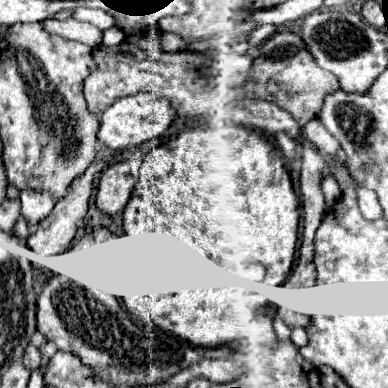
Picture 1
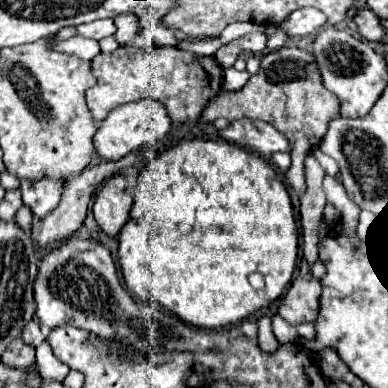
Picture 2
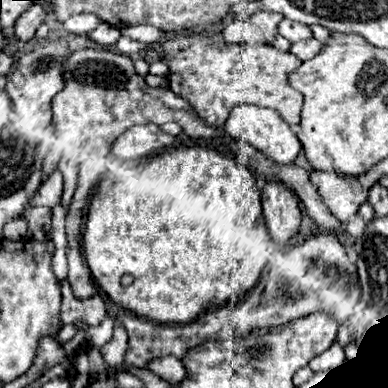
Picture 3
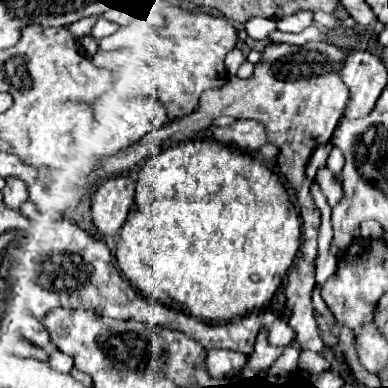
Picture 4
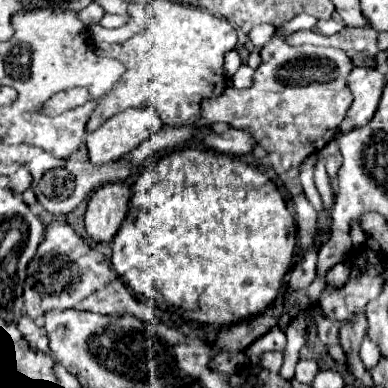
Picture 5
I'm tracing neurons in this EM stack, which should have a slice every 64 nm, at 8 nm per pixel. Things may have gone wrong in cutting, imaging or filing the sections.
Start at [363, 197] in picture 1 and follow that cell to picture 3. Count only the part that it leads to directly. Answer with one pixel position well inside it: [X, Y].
[14, 231]

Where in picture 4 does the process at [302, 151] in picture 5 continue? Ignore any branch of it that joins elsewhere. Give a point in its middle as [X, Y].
[296, 92]

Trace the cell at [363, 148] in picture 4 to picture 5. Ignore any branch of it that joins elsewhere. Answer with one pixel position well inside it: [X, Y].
[381, 160]

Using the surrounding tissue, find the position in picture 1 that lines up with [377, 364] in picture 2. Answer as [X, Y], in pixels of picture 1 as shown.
[375, 380]

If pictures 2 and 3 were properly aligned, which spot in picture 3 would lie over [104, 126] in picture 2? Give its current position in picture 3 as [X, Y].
[288, 130]

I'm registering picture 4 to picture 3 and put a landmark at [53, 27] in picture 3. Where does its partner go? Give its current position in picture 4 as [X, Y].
[341, 18]

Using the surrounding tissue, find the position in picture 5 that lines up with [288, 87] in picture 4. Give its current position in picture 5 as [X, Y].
[286, 92]

